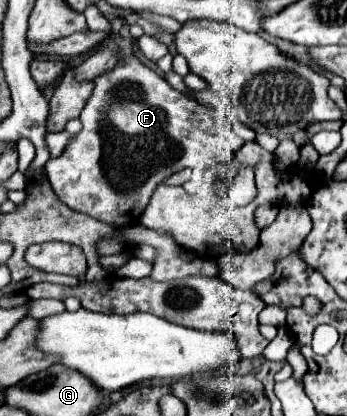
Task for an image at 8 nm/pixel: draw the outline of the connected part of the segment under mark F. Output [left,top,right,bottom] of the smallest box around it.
[46,56,244,226]

